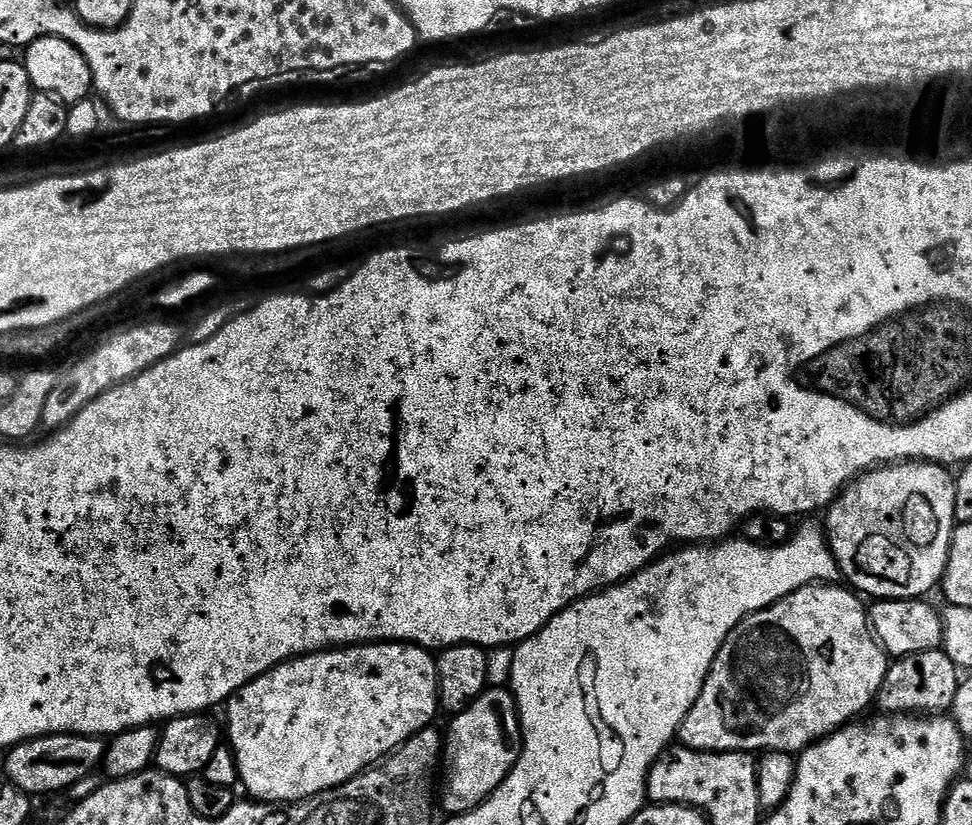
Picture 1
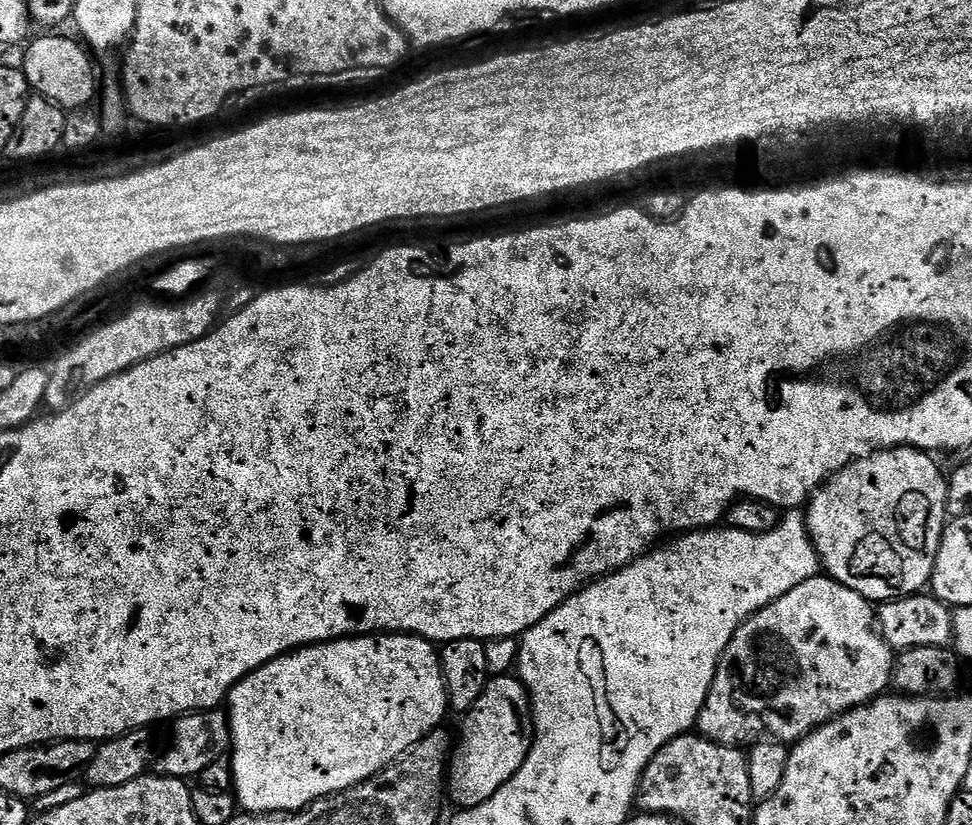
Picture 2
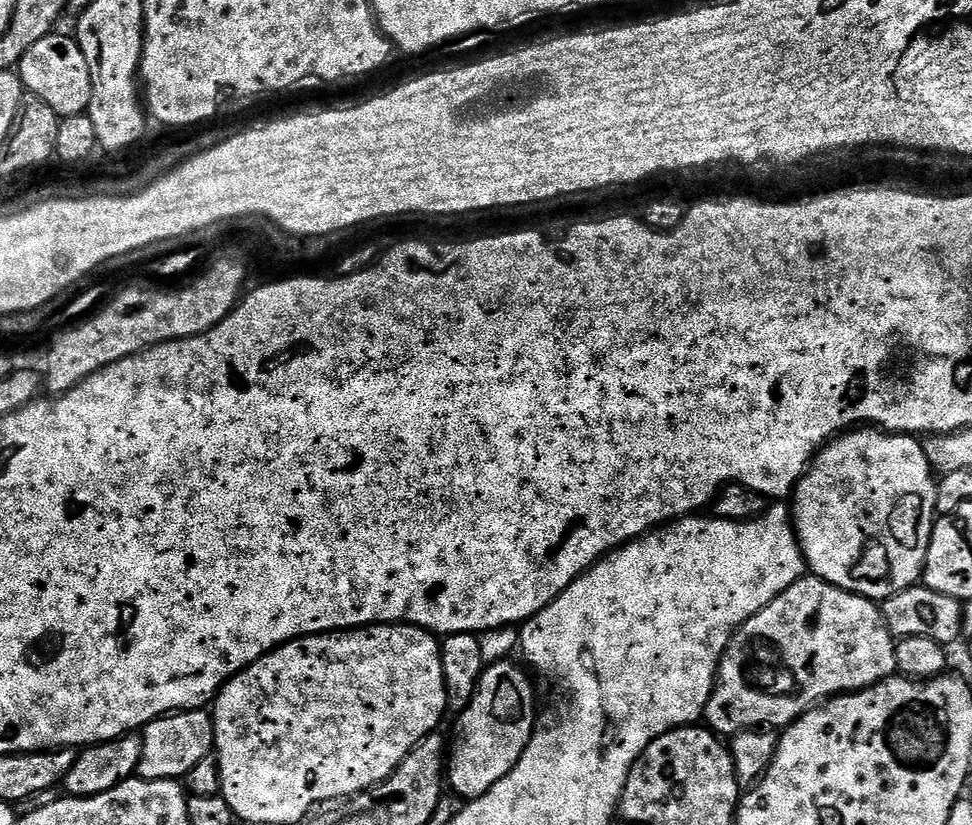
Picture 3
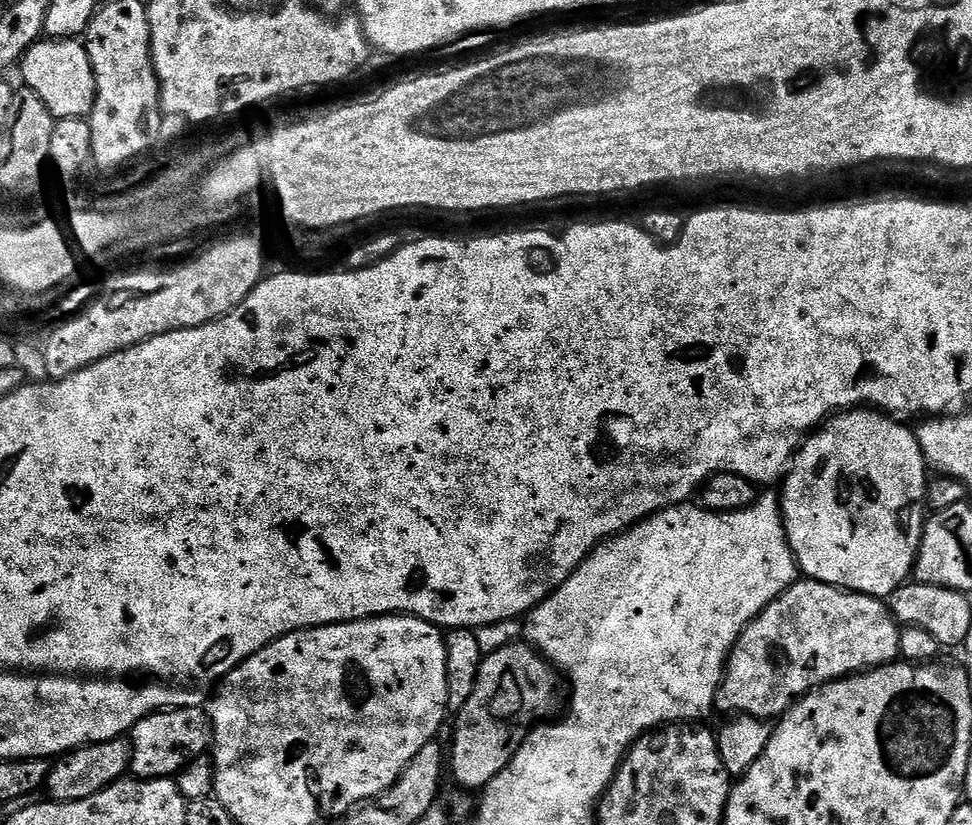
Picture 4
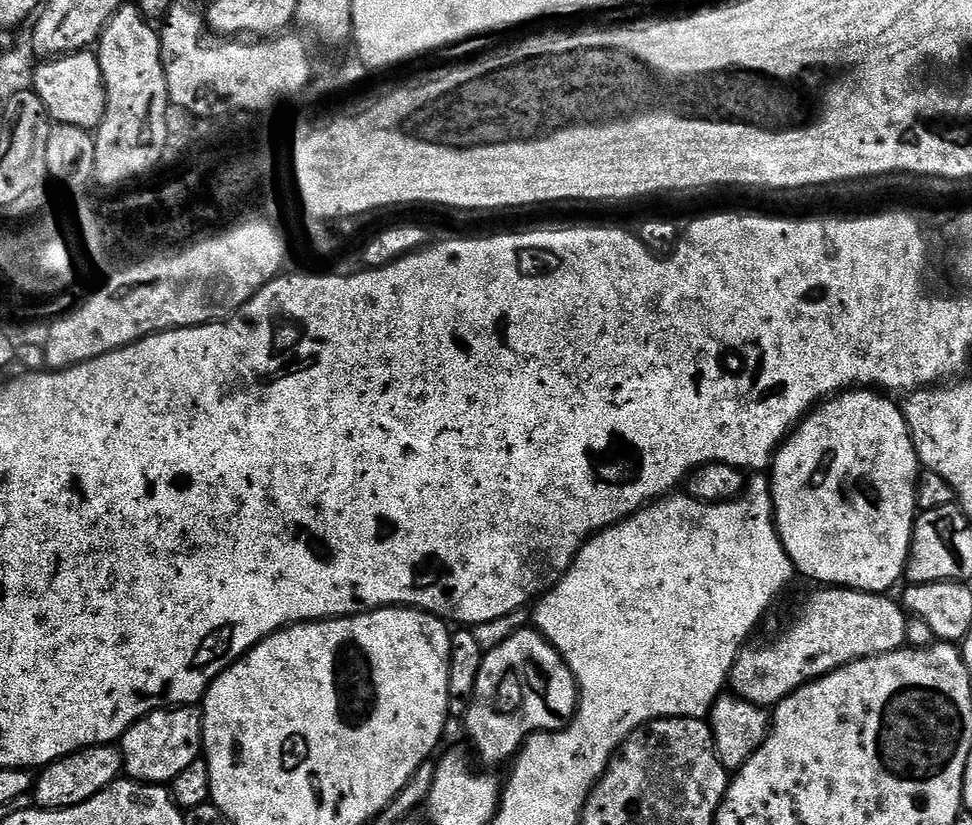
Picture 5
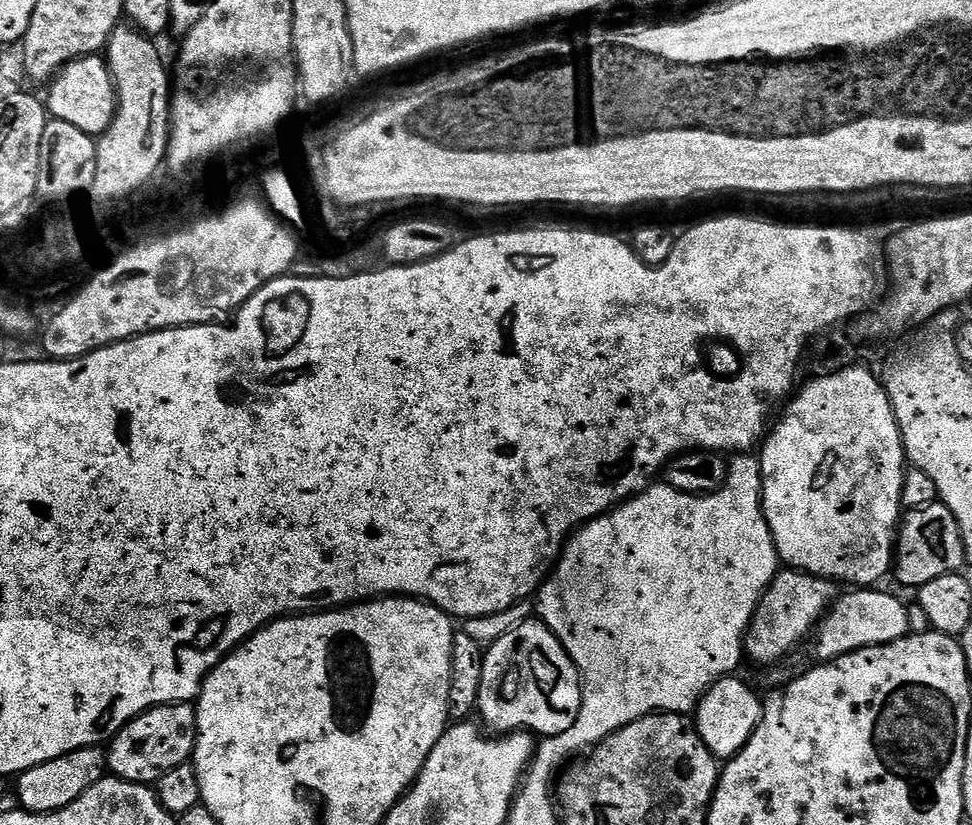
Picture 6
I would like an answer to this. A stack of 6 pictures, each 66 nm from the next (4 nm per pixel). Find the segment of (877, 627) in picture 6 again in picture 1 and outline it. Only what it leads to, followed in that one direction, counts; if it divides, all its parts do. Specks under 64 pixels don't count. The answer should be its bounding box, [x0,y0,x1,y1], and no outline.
[678,584,890,754]

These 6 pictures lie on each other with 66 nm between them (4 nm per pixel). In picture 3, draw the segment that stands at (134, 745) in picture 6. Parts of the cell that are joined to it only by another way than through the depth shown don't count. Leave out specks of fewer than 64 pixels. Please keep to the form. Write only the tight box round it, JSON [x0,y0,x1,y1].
[139,710,216,780]

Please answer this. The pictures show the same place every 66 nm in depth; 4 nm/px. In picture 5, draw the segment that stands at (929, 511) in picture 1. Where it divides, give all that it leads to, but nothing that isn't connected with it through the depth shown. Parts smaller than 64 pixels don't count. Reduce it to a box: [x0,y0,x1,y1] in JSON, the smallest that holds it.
[770,390,922,594]

